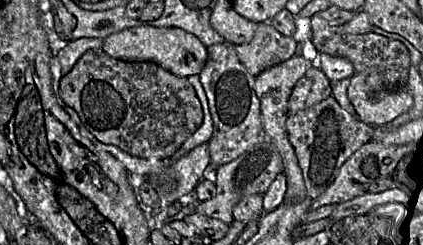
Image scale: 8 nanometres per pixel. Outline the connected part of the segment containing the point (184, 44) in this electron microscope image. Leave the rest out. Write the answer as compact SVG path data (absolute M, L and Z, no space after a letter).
M129 27L107 36L103 41L103 50L116 59L152 61L181 77L199 75L208 57L207 47L195 35L178 27Z

